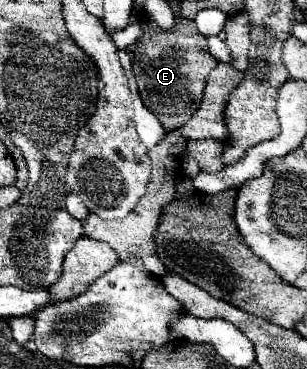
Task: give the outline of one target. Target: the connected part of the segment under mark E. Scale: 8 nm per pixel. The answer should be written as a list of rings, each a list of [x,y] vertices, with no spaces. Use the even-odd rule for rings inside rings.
[[[147,16],[141,18],[143,36],[127,46],[127,54],[133,62],[135,78],[139,84],[139,94],[143,104],[159,118],[167,132],[181,128],[201,104],[203,88],[209,72],[217,66],[217,60],[207,50],[205,36],[197,30],[193,20],[175,16],[175,28],[165,32],[155,26]]]

